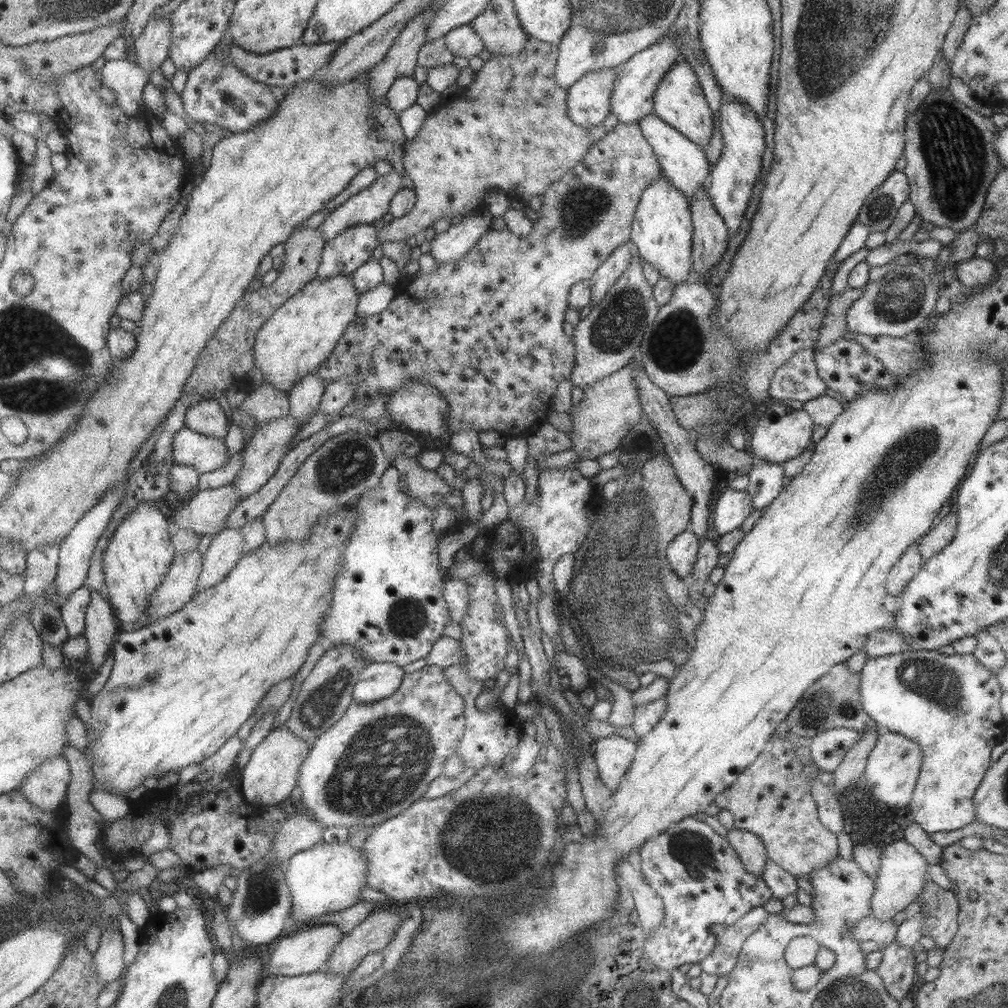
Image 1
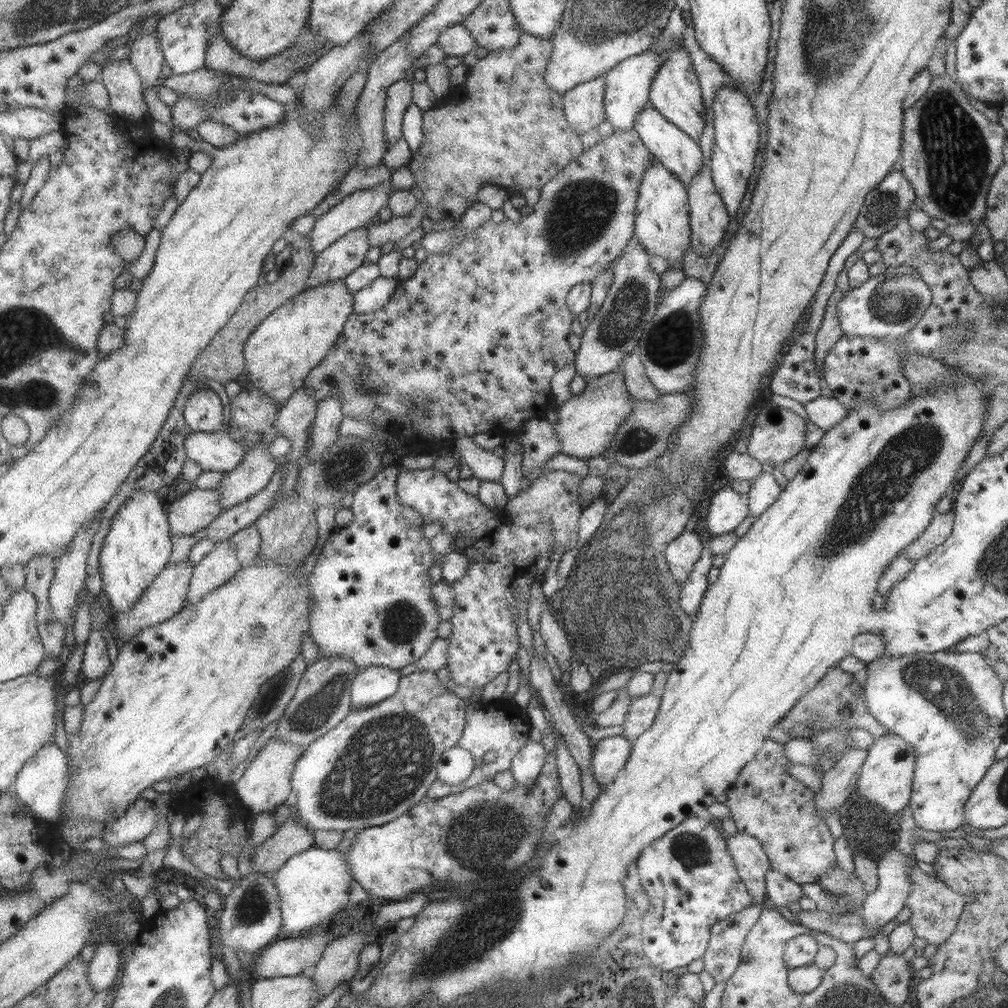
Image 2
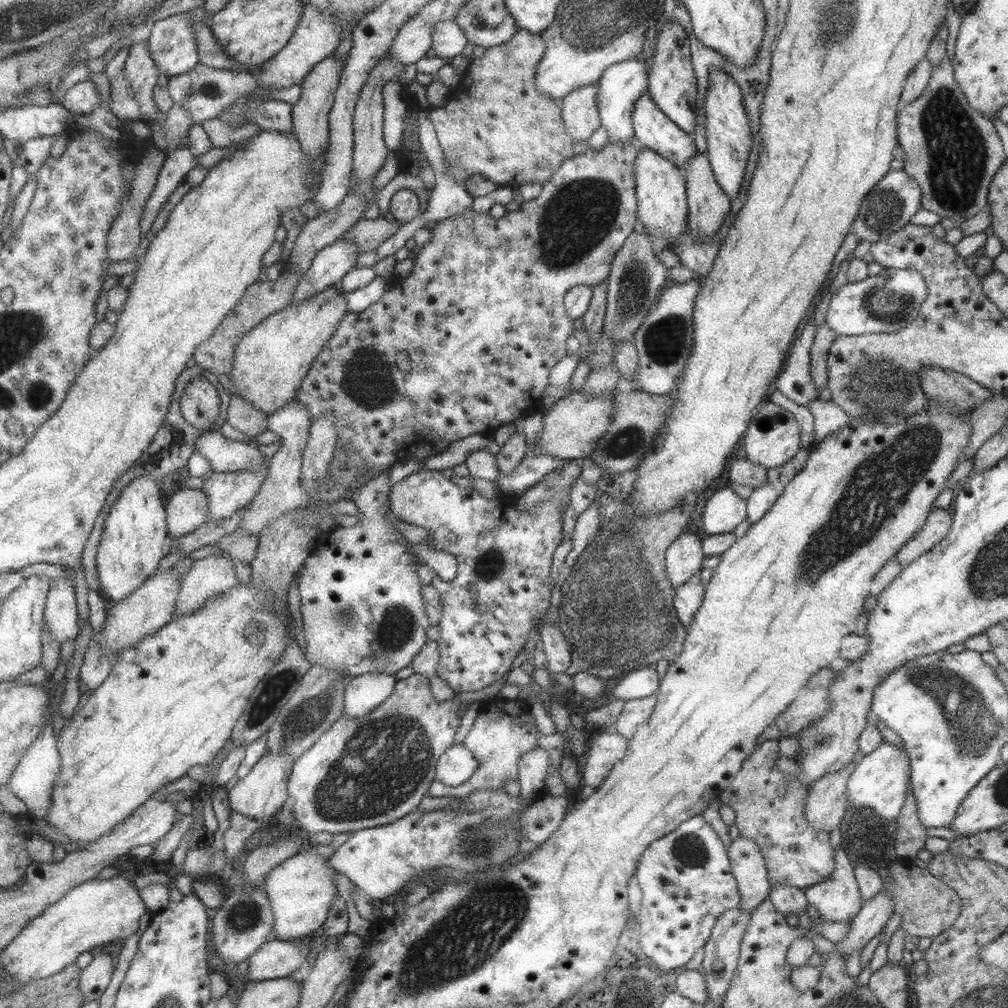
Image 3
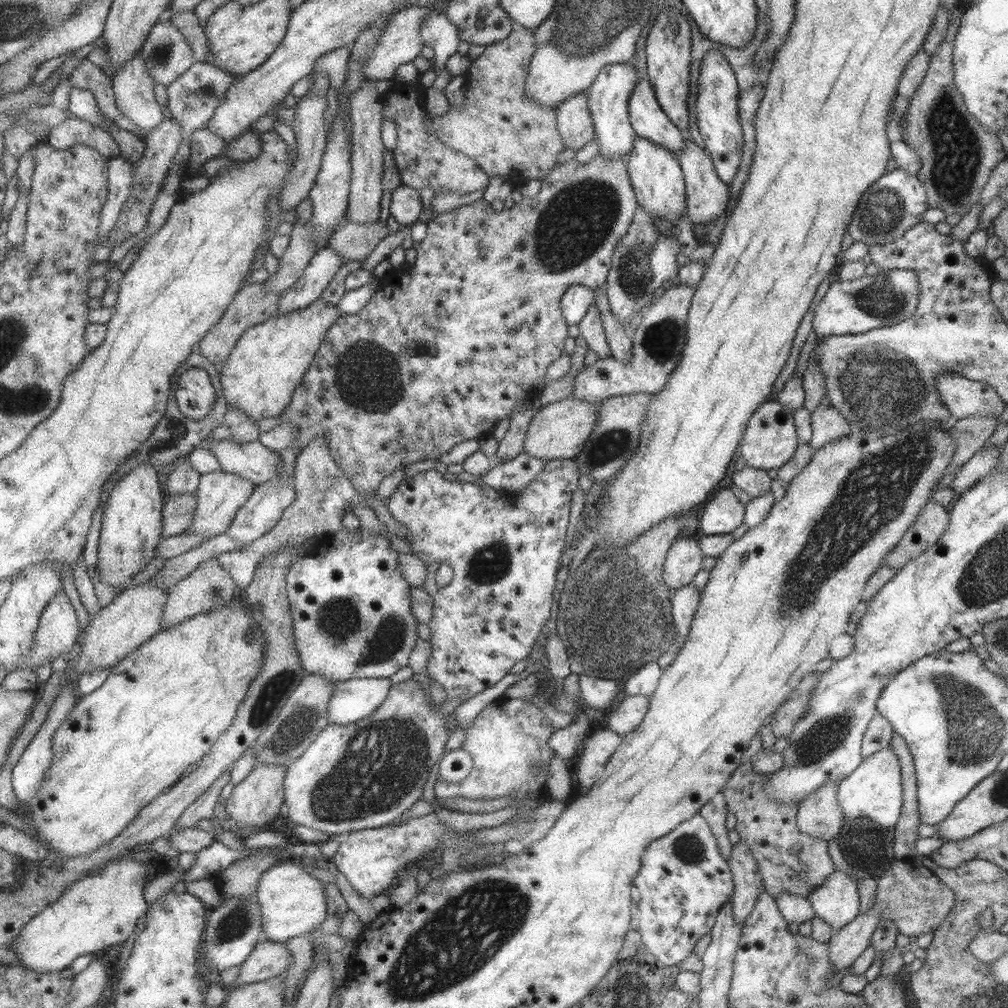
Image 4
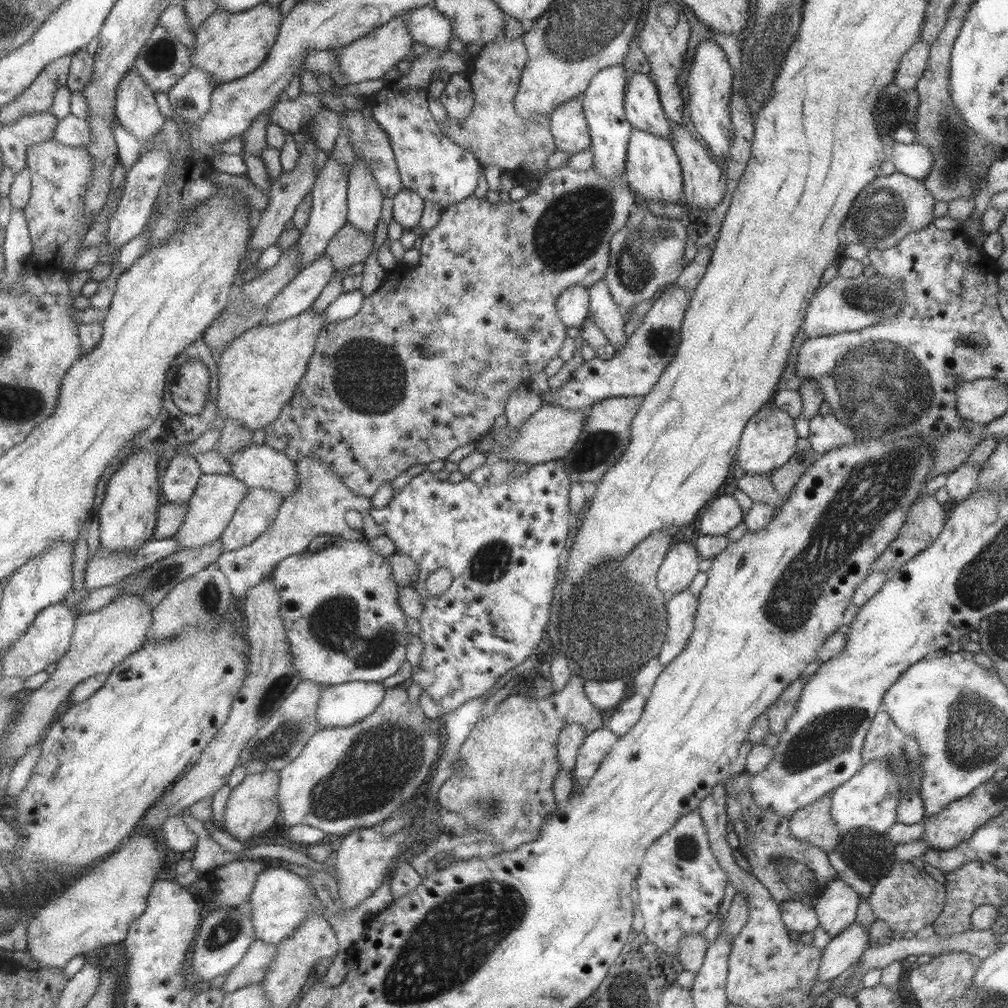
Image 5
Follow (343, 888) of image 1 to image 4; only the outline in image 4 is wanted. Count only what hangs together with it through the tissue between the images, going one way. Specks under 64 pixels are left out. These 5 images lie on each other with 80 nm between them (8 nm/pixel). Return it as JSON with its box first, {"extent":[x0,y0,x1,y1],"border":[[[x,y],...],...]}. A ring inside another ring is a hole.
{"extent":[257,859,327,945],"border":[[[306,859],[295,860],[295,864],[289,860],[273,866],[262,876],[257,894],[264,910],[264,939],[285,945],[287,940],[311,933],[327,920],[326,884],[309,874],[309,865]]]}

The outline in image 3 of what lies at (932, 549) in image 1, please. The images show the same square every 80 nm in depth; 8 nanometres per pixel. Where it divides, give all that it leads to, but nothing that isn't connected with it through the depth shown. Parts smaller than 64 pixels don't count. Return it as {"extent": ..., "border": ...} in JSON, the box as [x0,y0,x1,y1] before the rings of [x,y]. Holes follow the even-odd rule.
{"extent":[893,505,951,566],"border":[[[932,505],[923,526],[900,546],[893,559],[897,559],[903,566],[912,563],[921,554],[929,552],[948,533],[951,523],[951,512]]]}

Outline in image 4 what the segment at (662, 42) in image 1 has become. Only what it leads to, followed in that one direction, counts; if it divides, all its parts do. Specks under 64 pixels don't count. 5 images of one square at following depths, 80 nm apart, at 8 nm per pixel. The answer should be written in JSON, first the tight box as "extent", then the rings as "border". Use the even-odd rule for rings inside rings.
{"extent":[587,62,640,159],"border":[[[629,62],[605,65],[587,88],[587,108],[593,119],[599,155],[606,159],[627,156],[635,142],[636,134],[627,114],[627,102],[640,77],[638,70]]]}

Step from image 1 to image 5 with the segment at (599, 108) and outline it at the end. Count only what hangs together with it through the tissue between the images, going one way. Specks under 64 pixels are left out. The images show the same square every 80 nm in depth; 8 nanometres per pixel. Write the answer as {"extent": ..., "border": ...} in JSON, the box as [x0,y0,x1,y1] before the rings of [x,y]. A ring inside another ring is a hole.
{"extent":[548,97,591,156],"border":[[[581,97],[572,98],[548,116],[556,150],[569,156],[590,148],[591,144],[581,101]]]}

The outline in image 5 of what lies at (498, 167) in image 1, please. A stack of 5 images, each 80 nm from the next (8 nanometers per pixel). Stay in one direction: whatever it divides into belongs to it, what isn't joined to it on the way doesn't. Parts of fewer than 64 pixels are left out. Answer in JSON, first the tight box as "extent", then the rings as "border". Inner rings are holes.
{"extent":[326,36,556,271],"border":[[[523,36],[497,40],[483,47],[469,68],[476,94],[473,112],[459,120],[449,116],[441,124],[442,131],[459,146],[473,152],[484,168],[498,166],[505,173],[520,179],[544,170],[549,154],[556,150],[547,115],[533,115],[522,121],[516,112],[515,96],[520,88],[521,73],[528,62]],[[348,223],[329,243],[326,254],[331,257],[337,271],[351,268],[353,264],[367,262],[375,248],[373,235],[364,233]]]}

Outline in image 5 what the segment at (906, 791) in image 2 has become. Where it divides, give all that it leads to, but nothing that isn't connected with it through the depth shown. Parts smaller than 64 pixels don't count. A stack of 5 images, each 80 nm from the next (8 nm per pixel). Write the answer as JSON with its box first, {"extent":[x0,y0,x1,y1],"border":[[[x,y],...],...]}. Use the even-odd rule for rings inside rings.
{"extent":[831,759,900,834],"border":[[[883,759],[862,763],[849,780],[831,792],[831,818],[840,834],[853,828],[869,828],[877,834],[885,834],[897,823],[895,807],[900,786],[892,771]]]}

